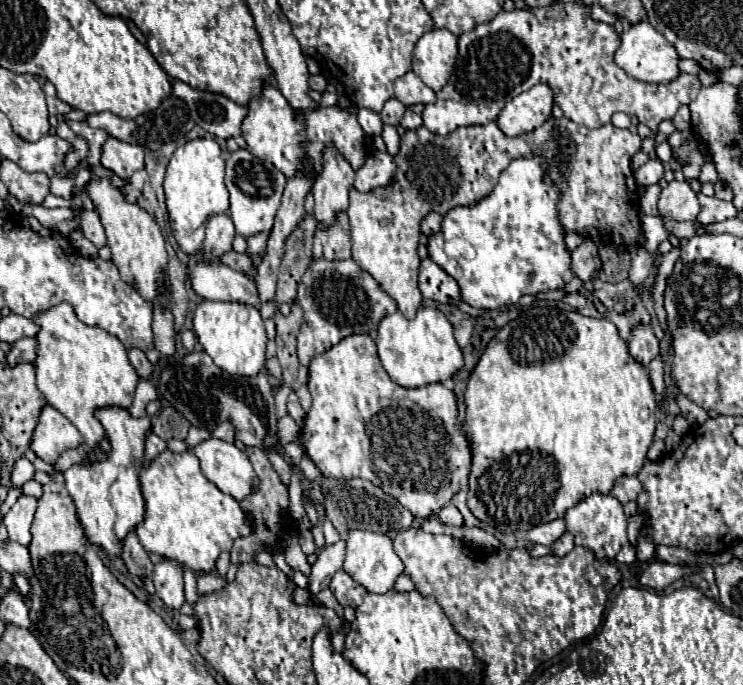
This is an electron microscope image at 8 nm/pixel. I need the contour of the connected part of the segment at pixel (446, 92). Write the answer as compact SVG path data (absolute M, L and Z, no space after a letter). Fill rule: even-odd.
M552 2L548 8L534 8L534 10L532 8L524 10L514 8L512 12L502 10L492 22L480 24L472 32L466 32L458 38L456 68L446 86L436 92L438 100L424 108L422 112L424 126L434 134L446 136L460 126L488 124L496 120L504 104L514 96L518 96L520 92L526 92L536 84L548 84L554 92L554 102L564 110L564 116L576 124L582 124L586 128L600 128L610 122L614 112L624 112L628 116L636 116L642 124L646 124L652 132L656 132L662 120L672 120L682 104L690 104L696 98L702 84L698 76L692 74L680 74L668 84L648 84L630 78L614 62L618 46L620 36L616 34L614 26L594 20L590 16L590 8L582 2L574 4Z

